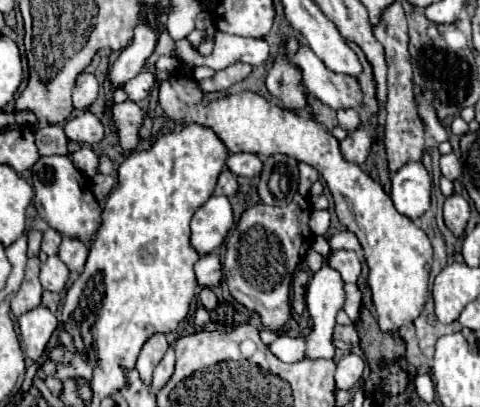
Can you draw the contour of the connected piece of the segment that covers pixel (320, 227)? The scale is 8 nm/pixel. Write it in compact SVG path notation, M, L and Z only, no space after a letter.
M314 210L310 214L310 230L316 236L324 236L328 226L330 226L330 214L328 214L328 210Z

